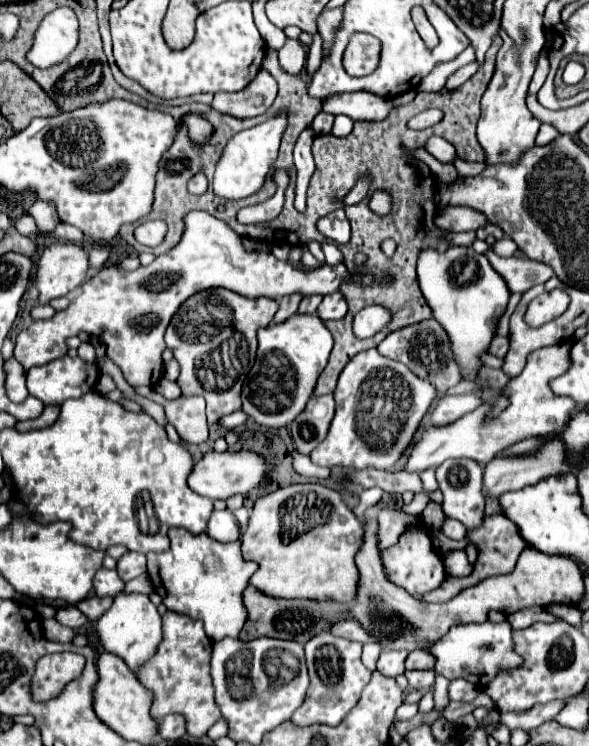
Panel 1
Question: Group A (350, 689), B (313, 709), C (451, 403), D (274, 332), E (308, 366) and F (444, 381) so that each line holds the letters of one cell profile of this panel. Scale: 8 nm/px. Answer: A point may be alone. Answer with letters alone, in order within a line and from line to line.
A B
C
D E
F

